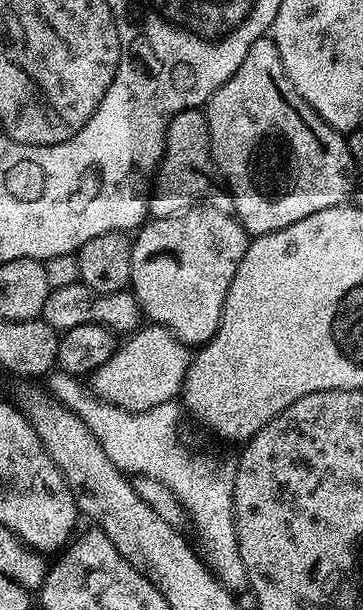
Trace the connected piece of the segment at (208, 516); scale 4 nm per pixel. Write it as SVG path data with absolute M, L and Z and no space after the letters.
M53 372L48 375L47 389L58 402L67 407L71 412L75 412L75 416L79 416L83 420L83 424L87 424L87 428L91 428L91 432L95 436L95 440L99 440L103 452L107 452L111 464L115 464L115 468L119 468L126 476L140 476L146 474L155 480L159 480L163 484L167 484L167 488L171 488L171 492L175 492L175 496L181 502L181 507L185 509L188 521L193 522L193 526L197 529L197 534L201 537L200 553L203 555L203 561L206 566L212 570L213 575L221 581L225 587L234 592L240 592L246 589L245 569L243 568L243 560L239 556L239 548L237 547L237 537L235 536L235 524L233 523L233 472L234 467L216 466L209 458L204 458L201 454L189 455L187 447L181 443L181 434L177 429L181 426L181 414L183 418L183 410L176 401L167 404L159 404L150 410L143 412L131 412L119 408L115 404L107 404L103 399L98 398L88 385L85 386L80 377L72 374L62 374Z

